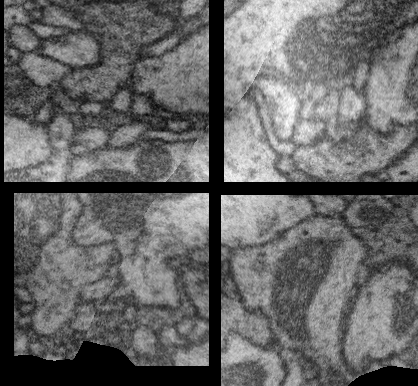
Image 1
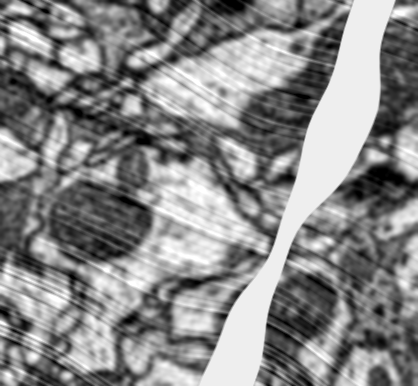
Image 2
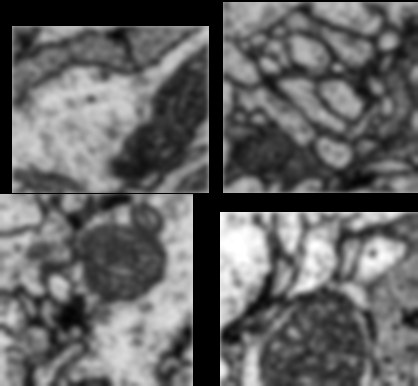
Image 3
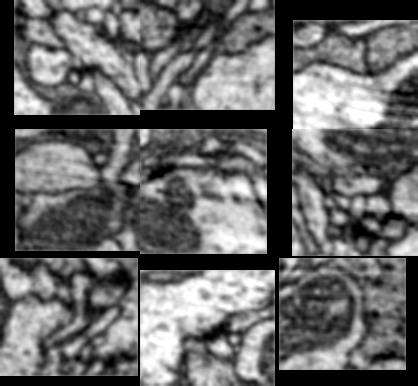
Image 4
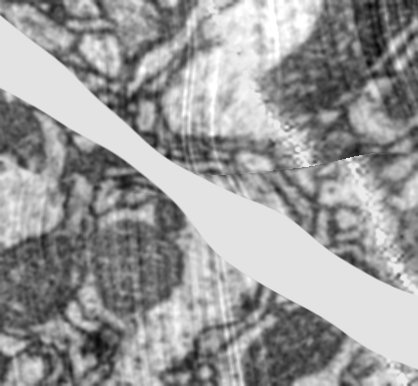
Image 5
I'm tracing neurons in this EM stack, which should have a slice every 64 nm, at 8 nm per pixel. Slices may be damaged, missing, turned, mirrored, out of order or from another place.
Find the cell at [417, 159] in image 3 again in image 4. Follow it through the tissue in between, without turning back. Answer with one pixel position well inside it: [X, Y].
[211, 145]

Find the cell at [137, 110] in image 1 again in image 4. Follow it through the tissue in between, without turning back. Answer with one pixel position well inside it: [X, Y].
[175, 93]

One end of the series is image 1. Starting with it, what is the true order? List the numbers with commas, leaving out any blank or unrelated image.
1, 2, 5, 4, 3

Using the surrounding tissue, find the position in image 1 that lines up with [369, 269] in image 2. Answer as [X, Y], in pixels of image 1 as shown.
[386, 217]

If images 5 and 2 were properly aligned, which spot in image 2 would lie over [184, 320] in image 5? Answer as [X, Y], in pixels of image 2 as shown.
[144, 273]

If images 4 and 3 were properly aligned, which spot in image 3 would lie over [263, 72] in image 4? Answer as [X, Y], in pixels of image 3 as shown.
[48, 118]

